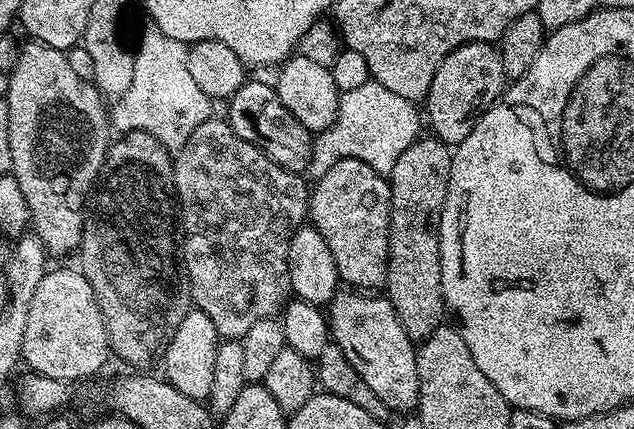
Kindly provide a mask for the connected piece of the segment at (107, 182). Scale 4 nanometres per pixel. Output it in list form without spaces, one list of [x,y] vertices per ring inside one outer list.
[[[130,132],[113,139],[108,145],[108,153],[104,159],[104,165],[100,171],[100,177],[96,179],[95,185],[88,197],[86,205],[86,215],[84,218],[84,233],[80,239],[78,257],[80,256],[79,271],[83,272],[84,277],[90,282],[94,290],[94,298],[98,298],[98,310],[102,310],[102,318],[106,326],[108,335],[108,347],[111,355],[116,356],[124,364],[129,364],[129,369],[144,370],[147,364],[152,364],[161,359],[164,355],[164,348],[174,338],[174,330],[178,330],[178,325],[182,323],[182,318],[193,307],[192,291],[188,285],[188,274],[182,267],[181,257],[178,255],[178,201],[176,198],[176,183],[174,182],[174,163],[173,153],[169,152],[158,138],[154,138],[145,132]]]

